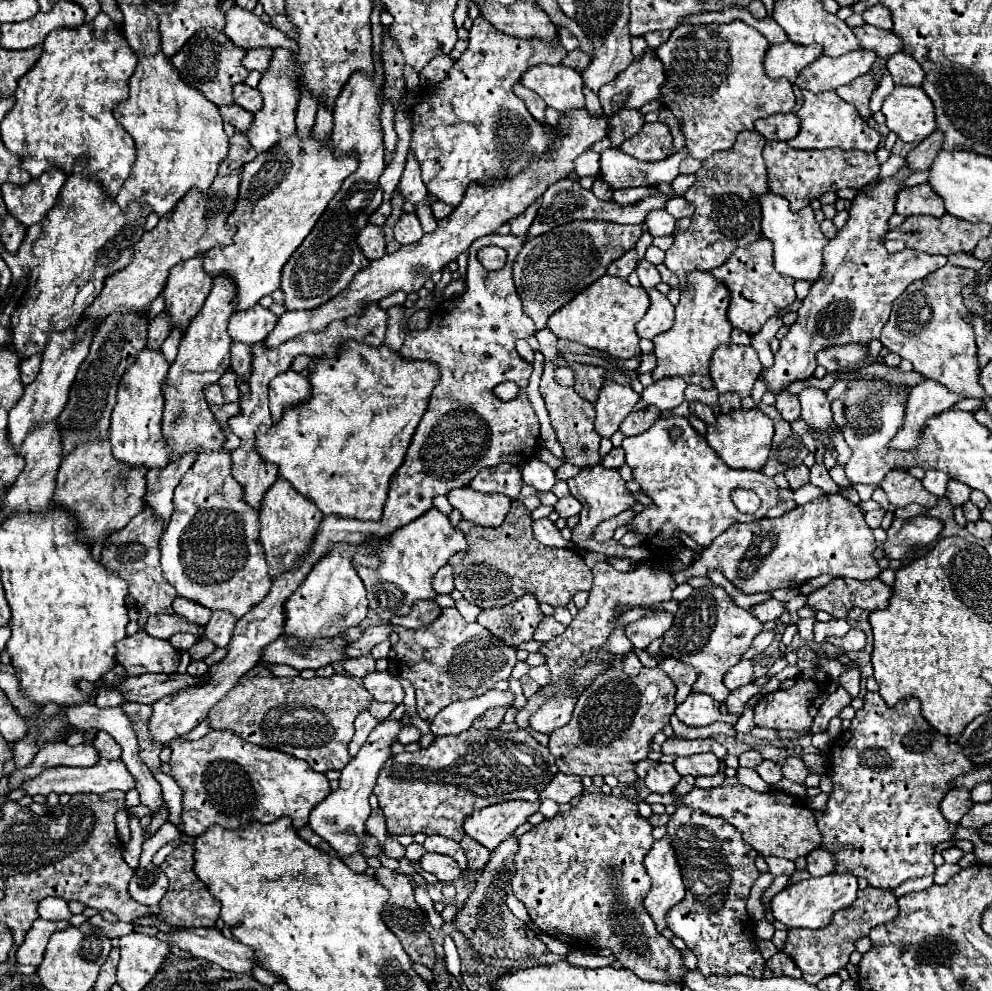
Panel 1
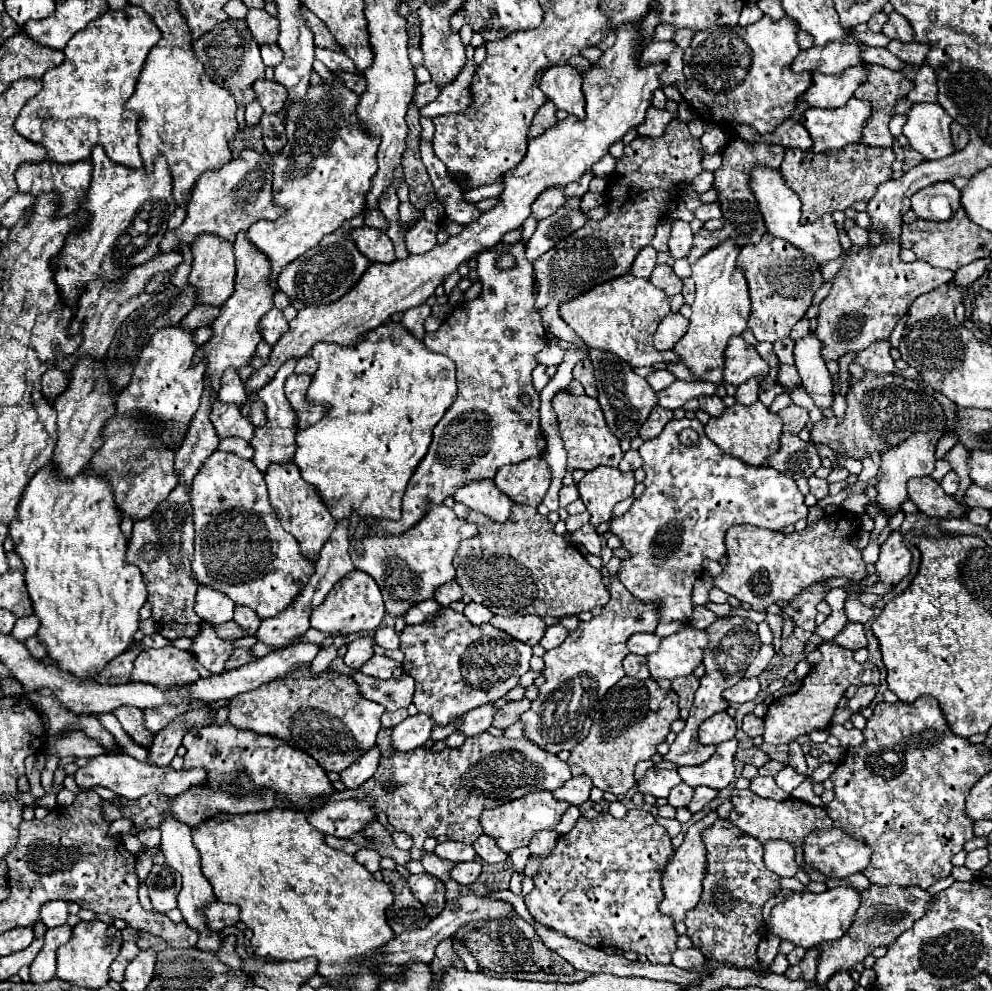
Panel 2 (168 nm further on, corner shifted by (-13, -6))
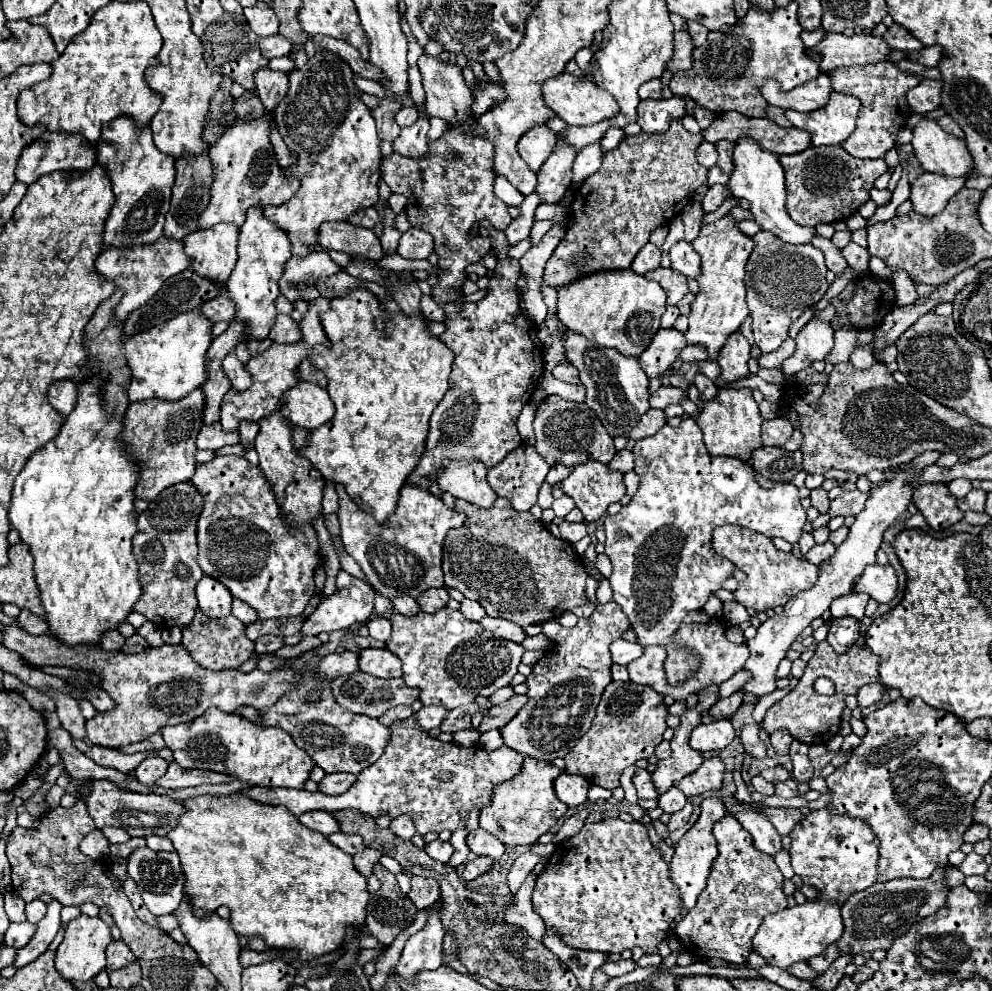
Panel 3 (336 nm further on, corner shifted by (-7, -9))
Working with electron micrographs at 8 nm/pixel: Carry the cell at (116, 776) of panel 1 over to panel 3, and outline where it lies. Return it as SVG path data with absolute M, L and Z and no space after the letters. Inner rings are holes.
M171 761L167 773L163 775L163 779L157 781L157 785L165 789L181 789L181 787L195 787L203 783L229 783L233 779L235 777L229 777L225 773L215 773L215 771L201 771L201 769L187 771L179 767L175 761Z

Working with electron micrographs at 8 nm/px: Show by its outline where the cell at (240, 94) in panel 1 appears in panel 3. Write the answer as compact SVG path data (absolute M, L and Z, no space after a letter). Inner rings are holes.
M263 67L255 73L257 83L257 95L263 101L267 111L273 111L277 103L287 95L289 89L289 75L283 71L273 71L269 67Z

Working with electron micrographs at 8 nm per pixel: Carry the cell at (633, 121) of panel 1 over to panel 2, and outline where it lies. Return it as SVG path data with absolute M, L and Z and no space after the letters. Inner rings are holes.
M651 106L647 110L647 116L645 116L645 122L641 126L637 126L637 134L639 136L661 136L665 132L665 126L673 120L673 116L667 112L667 110L657 110L655 106Z

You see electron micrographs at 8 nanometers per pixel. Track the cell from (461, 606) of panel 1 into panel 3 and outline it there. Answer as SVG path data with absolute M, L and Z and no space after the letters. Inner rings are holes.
M463 599L459 611L461 611L469 621L479 621L481 617L485 617L485 609L483 609L477 601L471 601L471 599Z

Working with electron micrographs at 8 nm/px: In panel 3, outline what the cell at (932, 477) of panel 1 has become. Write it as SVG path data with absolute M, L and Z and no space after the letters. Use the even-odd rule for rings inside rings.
M955 479L955 481L951 481L947 487L949 487L951 495L957 497L957 499L959 499L959 497L965 497L965 495L973 489L973 485L971 485L969 479Z

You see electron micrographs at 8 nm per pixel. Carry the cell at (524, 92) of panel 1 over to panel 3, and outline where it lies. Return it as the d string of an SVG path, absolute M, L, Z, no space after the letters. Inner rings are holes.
M539 125L539 127L529 129L519 139L519 155L523 157L523 161L527 161L531 171L537 173L539 167L551 155L555 143L557 143L557 135L547 125Z

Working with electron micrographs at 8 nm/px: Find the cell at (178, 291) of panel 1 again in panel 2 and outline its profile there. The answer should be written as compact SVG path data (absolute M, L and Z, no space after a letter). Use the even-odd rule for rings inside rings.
M201 234L193 250L193 268L189 274L189 284L195 288L195 302L205 306L221 306L233 294L233 278L235 278L235 256L233 244L225 240L217 240L217 236Z

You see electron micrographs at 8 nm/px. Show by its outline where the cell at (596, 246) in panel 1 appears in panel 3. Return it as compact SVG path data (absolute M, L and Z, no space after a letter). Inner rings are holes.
M673 119L669 131L665 133L629 135L619 143L619 147L607 151L601 169L595 175L587 177L579 185L581 189L575 191L573 203L569 207L571 225L567 225L565 239L561 239L551 259L547 261L543 281L551 287L559 287L585 275L591 275L595 271L627 269L635 259L635 255L639 253L639 249L649 243L649 235L657 227L667 225L673 217L681 215L683 207L693 199L693 193L701 185L707 185L707 169L699 165L695 159L695 149L699 147L701 141L703 137L699 133L693 135L685 131L681 119Z

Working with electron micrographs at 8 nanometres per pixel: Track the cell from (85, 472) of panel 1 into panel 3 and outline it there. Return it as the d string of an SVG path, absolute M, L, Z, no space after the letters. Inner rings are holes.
M201 387L177 399L175 403L163 403L163 399L147 399L143 403L131 403L125 413L125 429L121 435L123 445L131 453L131 457L139 459L141 463L141 479L135 487L135 495L139 499L151 501L163 489L179 483L189 481L195 473L195 437L203 425L203 409L205 399Z

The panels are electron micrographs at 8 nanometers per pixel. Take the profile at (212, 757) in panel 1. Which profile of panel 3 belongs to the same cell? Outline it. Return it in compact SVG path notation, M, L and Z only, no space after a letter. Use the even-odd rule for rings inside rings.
M215 707L207 709L201 717L189 723L161 727L161 737L173 751L175 763L183 769L227 773L261 787L303 789L303 783L309 779L309 771L315 765L303 749L295 747L295 741L281 727L255 725L241 715L223 713Z

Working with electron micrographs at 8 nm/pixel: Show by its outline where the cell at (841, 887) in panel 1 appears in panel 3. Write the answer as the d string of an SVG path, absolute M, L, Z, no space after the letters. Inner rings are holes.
M807 901L803 905L787 907L779 913L767 915L753 937L753 951L759 953L769 965L787 971L793 963L821 955L841 935L843 935L841 907L823 901Z

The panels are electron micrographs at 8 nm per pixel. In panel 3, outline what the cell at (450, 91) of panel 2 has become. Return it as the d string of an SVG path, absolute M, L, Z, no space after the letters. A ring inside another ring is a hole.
M479 81L479 89L473 91L475 95L475 103L473 103L473 113L475 115L483 115L487 113L491 107L495 107L495 103L501 103L505 97L505 91L495 85L495 83L481 83Z

